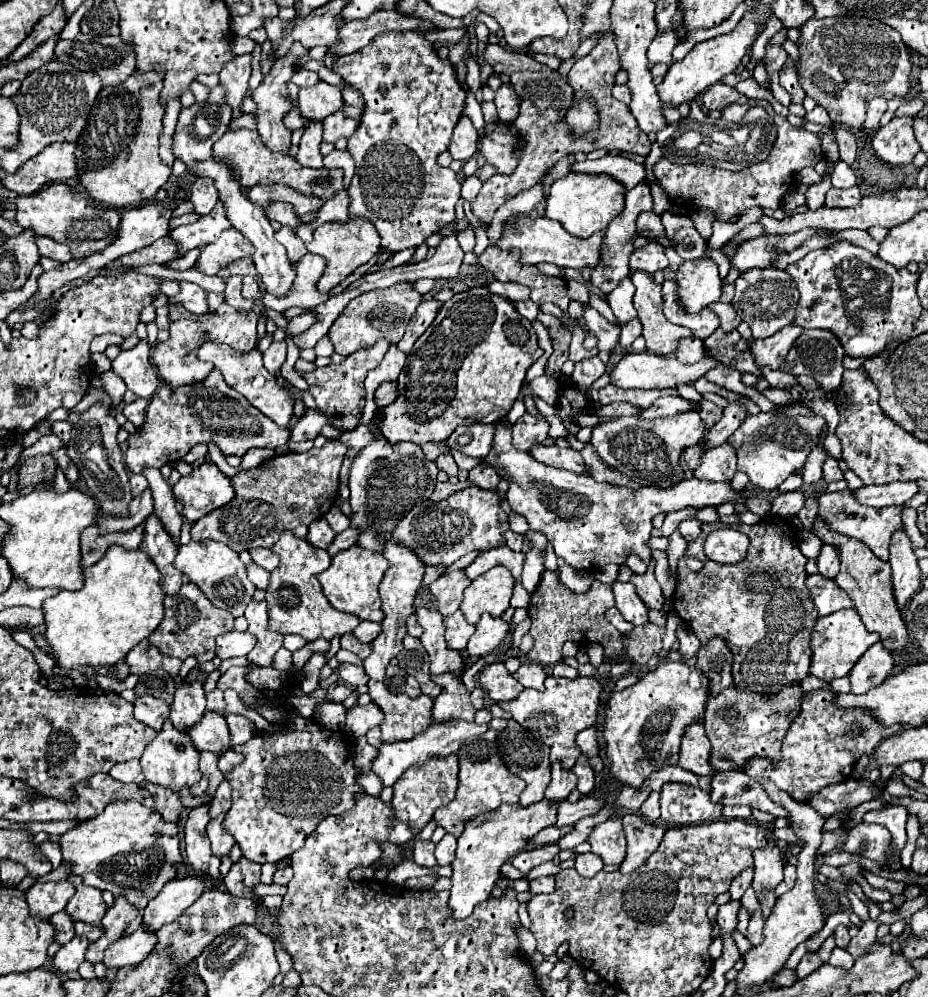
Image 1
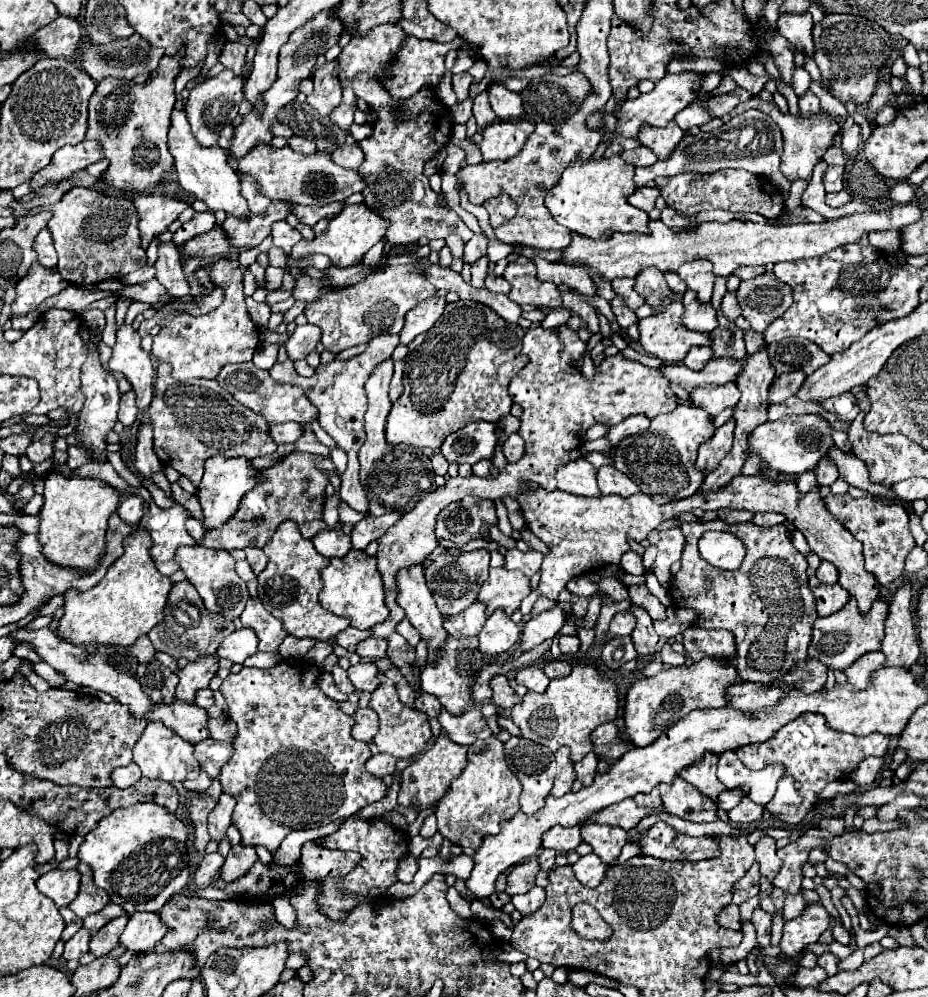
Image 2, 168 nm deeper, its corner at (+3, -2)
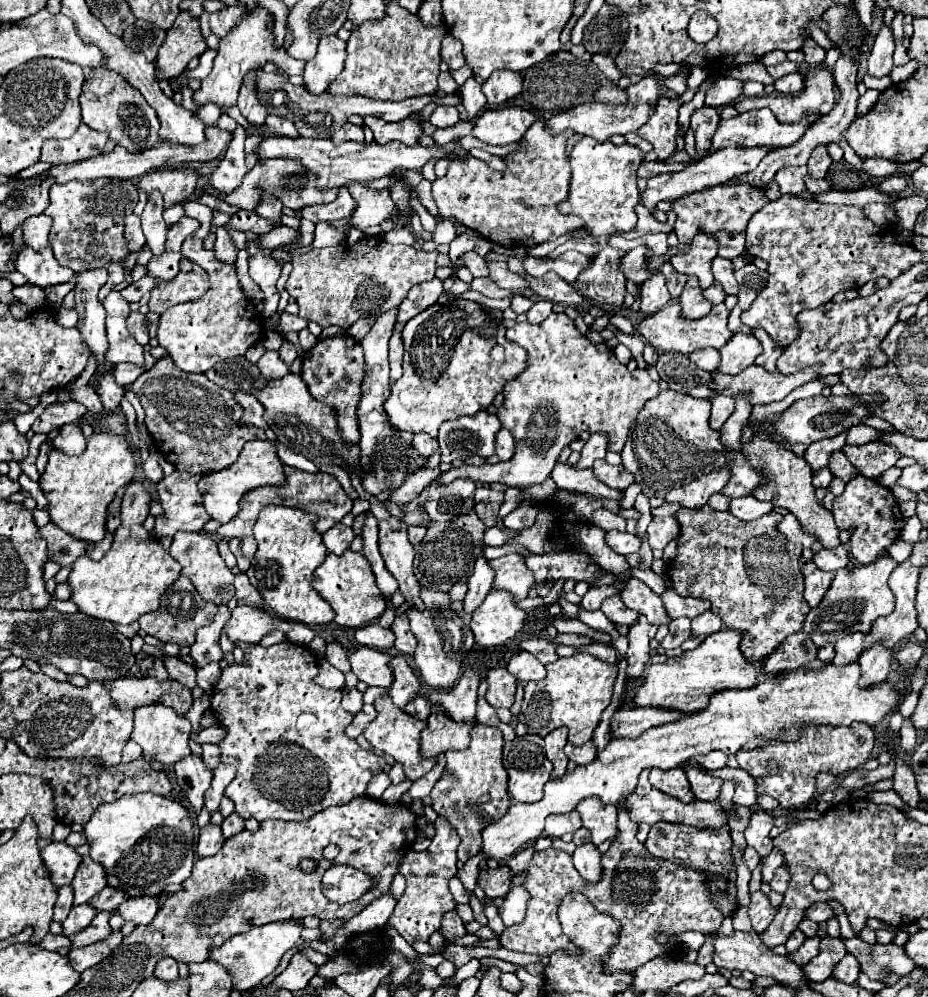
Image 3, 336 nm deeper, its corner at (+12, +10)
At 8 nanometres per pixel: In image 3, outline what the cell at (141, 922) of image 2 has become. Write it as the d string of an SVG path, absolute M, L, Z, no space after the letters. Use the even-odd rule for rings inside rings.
M135 896L127 898L117 912L127 920L133 922L135 926L147 926L153 922L155 914L159 910L159 898L157 896Z

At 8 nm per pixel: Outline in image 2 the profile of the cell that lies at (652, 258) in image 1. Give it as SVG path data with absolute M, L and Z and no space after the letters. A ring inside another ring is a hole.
M648 268L640 272L640 276L636 278L636 290L642 292L642 296L652 306L652 310L658 310L660 304L672 294L672 290L664 280L664 274L656 272L656 268Z

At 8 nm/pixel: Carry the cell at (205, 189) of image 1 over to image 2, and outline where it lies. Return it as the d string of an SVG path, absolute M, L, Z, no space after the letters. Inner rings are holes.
M198 212L190 222L182 224L180 230L174 232L172 236L172 242L176 246L184 246L188 240L192 240L194 236L200 236L200 234L206 234L214 228L214 214L212 212Z

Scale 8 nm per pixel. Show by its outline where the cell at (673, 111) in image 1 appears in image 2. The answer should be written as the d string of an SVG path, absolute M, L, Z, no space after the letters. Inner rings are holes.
M690 104L688 108L684 108L684 112L676 114L676 122L682 130L690 130L692 126L704 126L710 120L712 120L712 116L700 104Z

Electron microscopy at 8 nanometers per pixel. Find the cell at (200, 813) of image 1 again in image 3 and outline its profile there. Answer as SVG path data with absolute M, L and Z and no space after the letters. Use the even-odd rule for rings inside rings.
M189 754L187 758L179 760L175 764L175 774L181 790L185 792L187 800L193 806L193 812L199 814L203 808L203 794L211 784L213 772L203 764L203 760L195 754Z

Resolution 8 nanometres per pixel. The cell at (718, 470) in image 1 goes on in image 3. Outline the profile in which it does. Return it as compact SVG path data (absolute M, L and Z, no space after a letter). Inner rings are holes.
M715 396L713 398L713 408L711 408L711 418L709 418L711 428L721 428L725 424L725 420L731 416L733 408L735 408L733 398L729 398L729 396Z

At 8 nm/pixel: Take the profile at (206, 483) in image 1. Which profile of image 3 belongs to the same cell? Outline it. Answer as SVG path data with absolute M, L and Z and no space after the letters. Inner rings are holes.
M263 440L263 442L247 442L235 464L223 468L223 470L205 472L199 480L199 492L203 494L203 506L207 508L207 514L213 520L225 524L239 512L239 500L245 492L249 492L257 486L283 484L283 482L285 482L283 464L275 454L273 444L269 440Z

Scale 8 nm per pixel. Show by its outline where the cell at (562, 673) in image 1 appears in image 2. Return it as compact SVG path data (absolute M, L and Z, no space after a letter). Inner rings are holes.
M552 660L544 664L544 672L548 678L564 678L570 674L570 664L566 660Z

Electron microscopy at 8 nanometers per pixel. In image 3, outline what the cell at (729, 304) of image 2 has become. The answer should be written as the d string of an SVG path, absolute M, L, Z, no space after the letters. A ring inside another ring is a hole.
M717 256L713 260L713 276L715 276L715 282L719 282L723 286L723 292L725 294L737 294L739 288L737 288L737 280L733 276L733 268L731 268L731 260L725 260L721 256Z

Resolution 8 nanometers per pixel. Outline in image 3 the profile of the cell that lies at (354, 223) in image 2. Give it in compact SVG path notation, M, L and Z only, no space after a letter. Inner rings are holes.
M351 184L349 192L357 202L357 208L349 218L349 222L353 224L351 228L365 230L369 226L379 226L395 210L395 204L389 198L387 190L371 190L361 184Z

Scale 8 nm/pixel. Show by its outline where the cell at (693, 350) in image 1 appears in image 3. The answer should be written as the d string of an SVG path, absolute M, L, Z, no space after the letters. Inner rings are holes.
M699 348L699 350L689 354L689 360L695 362L701 370L713 372L719 364L719 352L715 348Z

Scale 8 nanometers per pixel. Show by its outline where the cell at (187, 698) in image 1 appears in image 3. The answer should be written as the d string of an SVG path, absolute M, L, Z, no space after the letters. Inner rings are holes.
M221 604L215 620L209 626L199 628L197 638L191 646L191 654L189 654L193 658L193 668L201 668L209 662L219 662L223 658L223 652L219 648L219 636L221 636L221 628L229 620L229 616L231 616L231 612L227 610L225 604Z

